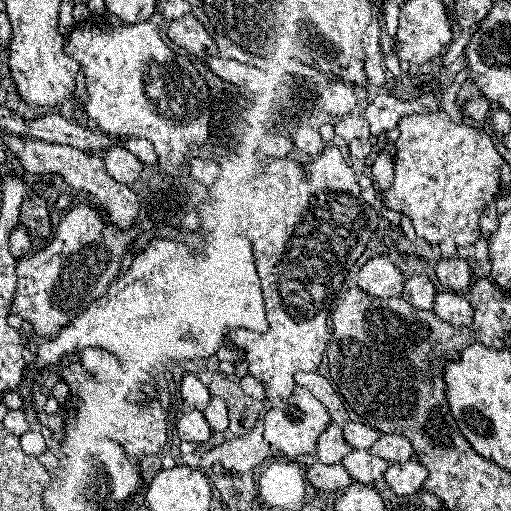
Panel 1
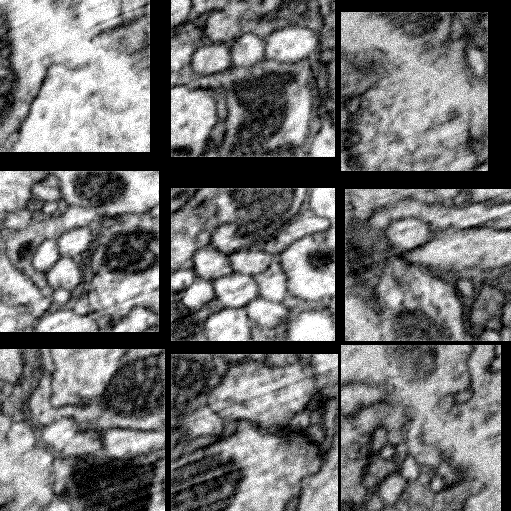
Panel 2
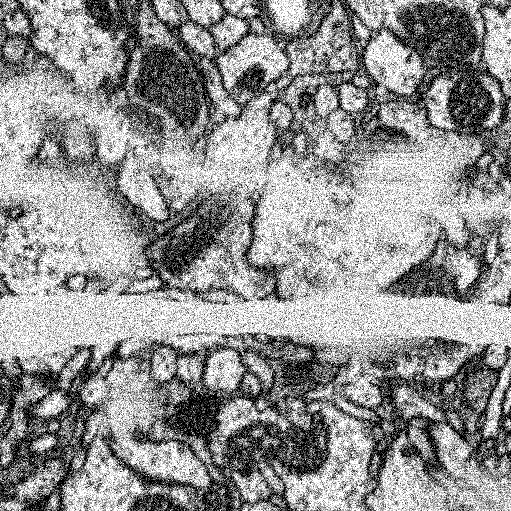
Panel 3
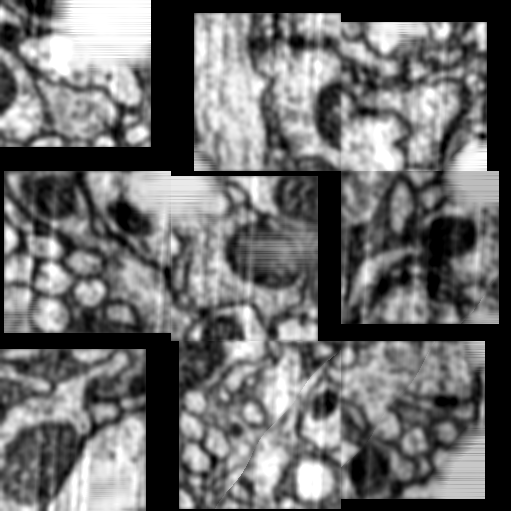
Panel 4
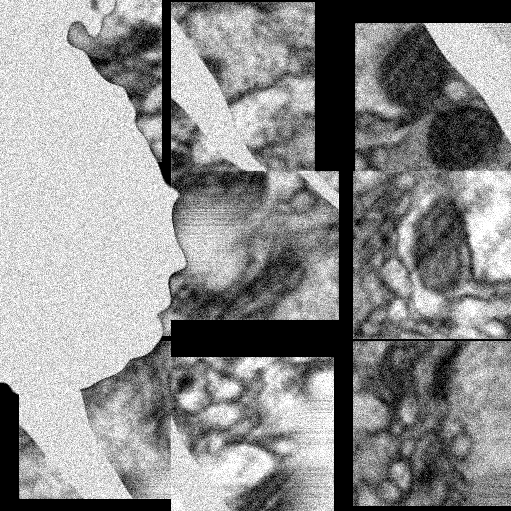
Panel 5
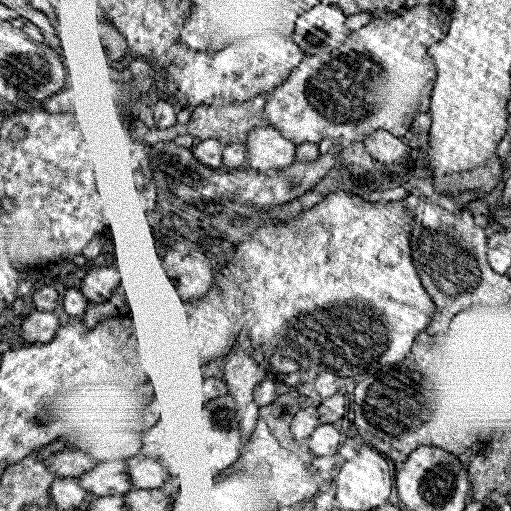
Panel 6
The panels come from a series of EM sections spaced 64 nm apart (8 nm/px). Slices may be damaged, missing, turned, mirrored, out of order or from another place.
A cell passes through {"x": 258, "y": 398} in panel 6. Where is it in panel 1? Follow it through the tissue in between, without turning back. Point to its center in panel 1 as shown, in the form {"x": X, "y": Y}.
{"x": 253, "y": 388}

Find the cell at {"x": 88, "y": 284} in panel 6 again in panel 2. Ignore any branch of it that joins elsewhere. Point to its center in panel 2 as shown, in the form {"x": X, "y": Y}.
{"x": 291, "y": 43}

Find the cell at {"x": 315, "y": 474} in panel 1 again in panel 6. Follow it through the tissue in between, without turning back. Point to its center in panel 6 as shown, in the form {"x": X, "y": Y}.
{"x": 147, "y": 505}

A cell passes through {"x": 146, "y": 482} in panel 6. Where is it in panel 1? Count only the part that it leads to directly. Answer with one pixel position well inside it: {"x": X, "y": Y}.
{"x": 332, "y": 449}

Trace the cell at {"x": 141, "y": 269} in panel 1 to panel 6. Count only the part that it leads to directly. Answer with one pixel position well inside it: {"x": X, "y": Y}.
{"x": 279, "y": 290}

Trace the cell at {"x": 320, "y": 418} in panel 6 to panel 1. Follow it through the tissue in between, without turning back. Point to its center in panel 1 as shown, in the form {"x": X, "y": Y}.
{"x": 196, "y": 395}

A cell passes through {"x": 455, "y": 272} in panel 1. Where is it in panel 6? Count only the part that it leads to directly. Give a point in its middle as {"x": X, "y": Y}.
{"x": 45, "y": 301}

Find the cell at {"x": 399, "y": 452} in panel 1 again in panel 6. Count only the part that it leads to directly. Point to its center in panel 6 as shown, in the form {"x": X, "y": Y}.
{"x": 68, "y": 463}

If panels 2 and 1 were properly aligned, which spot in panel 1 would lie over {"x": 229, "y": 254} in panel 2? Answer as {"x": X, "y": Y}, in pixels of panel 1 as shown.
{"x": 385, "y": 433}

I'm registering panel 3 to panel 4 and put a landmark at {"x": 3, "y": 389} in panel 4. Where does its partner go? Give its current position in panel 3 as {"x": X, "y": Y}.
{"x": 457, "y": 395}

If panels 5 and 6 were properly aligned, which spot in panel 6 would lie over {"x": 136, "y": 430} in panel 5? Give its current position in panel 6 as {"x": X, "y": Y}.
{"x": 264, "y": 293}

